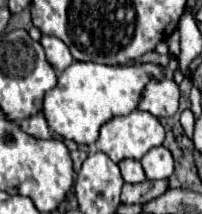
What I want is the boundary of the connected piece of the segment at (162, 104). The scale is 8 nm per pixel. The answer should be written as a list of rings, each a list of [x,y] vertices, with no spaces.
[[[151,77],[141,91],[141,101],[137,109],[149,111],[155,117],[171,117],[179,105],[179,87],[173,79]]]

